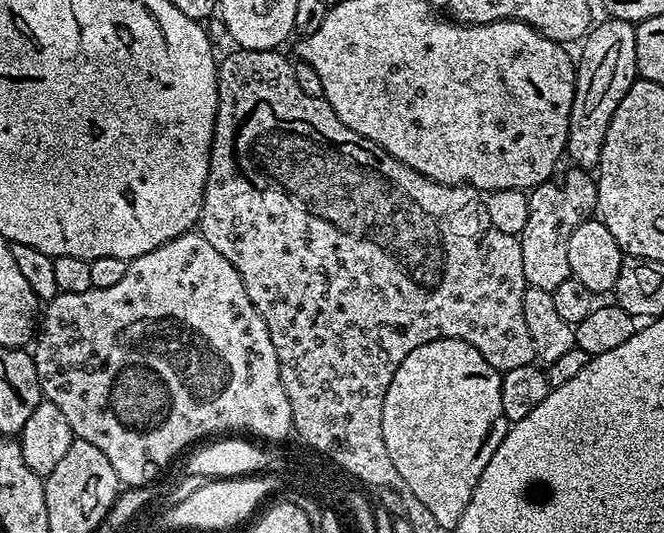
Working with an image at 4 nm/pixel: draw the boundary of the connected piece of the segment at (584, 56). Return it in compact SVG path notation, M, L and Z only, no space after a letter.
M604 18L600 25L589 31L580 48L580 60L576 64L576 89L570 106L570 126L566 156L575 167L599 169L602 158L602 142L606 142L606 130L610 130L610 118L618 110L618 102L626 98L626 90L636 81L636 25L628 20Z

